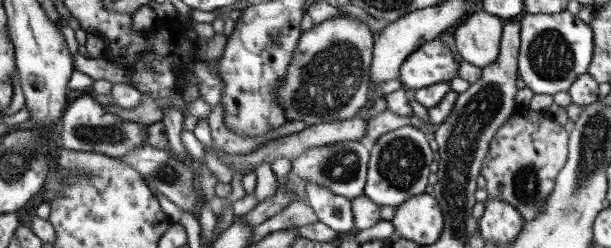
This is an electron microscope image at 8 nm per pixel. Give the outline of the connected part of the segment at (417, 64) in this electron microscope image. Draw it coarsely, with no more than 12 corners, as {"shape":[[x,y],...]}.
{"shape":[[438,38],[402,65],[400,78],[416,92],[451,82],[458,68]]}

